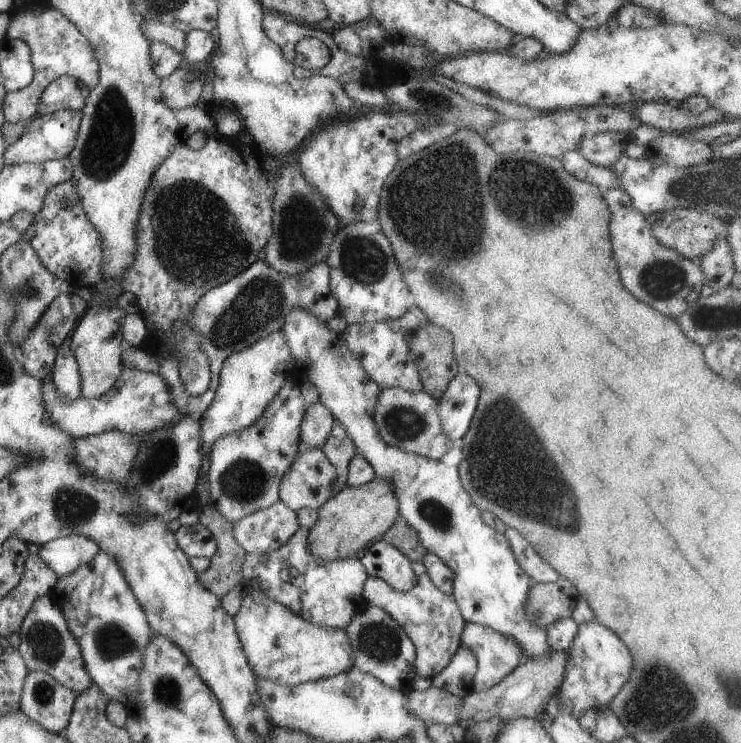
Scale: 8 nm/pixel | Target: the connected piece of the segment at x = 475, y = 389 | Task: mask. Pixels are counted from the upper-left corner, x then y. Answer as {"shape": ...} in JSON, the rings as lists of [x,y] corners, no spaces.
{"shape":[[[459,372],[439,400],[439,410],[444,434],[451,441],[468,432],[480,396],[480,387],[474,378]]]}

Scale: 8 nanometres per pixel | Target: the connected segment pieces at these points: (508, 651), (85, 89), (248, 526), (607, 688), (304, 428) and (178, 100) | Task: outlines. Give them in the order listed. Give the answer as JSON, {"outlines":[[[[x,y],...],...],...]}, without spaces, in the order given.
{"outlines":[[[[465,621],[461,646],[470,647],[477,658],[474,692],[492,688],[524,660],[519,644],[487,626]]],[[[62,75],[53,80],[41,94],[37,106],[37,116],[59,110],[81,111],[91,88],[70,75]]],[[[279,500],[235,522],[233,533],[246,552],[264,554],[286,544],[299,528],[297,511]]],[[[598,622],[579,624],[572,646],[564,651],[567,665],[559,701],[579,720],[584,711],[608,705],[631,675],[633,660],[621,638]]],[[[320,401],[311,404],[300,425],[302,446],[322,449],[335,423],[331,410]]],[[[178,67],[170,76],[161,79],[161,89],[164,102],[171,109],[180,110],[197,104],[203,82],[190,71]]]]}

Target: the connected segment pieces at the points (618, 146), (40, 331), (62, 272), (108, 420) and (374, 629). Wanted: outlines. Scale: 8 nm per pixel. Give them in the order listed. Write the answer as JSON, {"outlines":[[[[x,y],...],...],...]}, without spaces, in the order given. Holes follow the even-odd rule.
{"outlines":[[[[604,131],[586,136],[579,144],[579,151],[592,164],[611,168],[625,154],[630,136],[625,132]]],[[[58,295],[50,303],[48,310],[38,319],[36,326],[30,331],[27,339],[20,344],[23,354],[24,370],[30,376],[40,379],[46,378],[52,372],[59,346],[71,336],[71,333],[77,325],[76,321],[80,318],[73,309],[71,295]]],[[[72,179],[57,184],[48,191],[42,210],[35,214],[33,225],[36,234],[29,243],[37,252],[42,266],[45,266],[47,271],[69,282],[75,290],[81,287],[92,289],[96,283],[103,281],[101,234],[98,234],[84,212],[81,198]],[[64,199],[68,201],[67,205],[62,203]]],[[[123,367],[114,386],[98,398],[78,397],[71,403],[62,399],[55,391],[53,381],[43,384],[43,401],[53,425],[64,430],[71,437],[85,437],[106,431],[117,430],[133,435],[145,435],[160,427],[173,425],[183,415],[174,404],[166,381],[158,373]]],[[[367,607],[354,615],[345,631],[352,647],[354,668],[371,674],[387,687],[406,692],[414,688],[414,681],[418,680],[414,666],[415,646],[391,614],[378,607]]]]}

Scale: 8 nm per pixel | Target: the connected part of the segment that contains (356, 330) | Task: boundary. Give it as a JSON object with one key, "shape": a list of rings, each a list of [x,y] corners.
{"shape":[[[410,307],[400,318],[366,324],[349,324],[341,333],[345,345],[352,351],[355,360],[363,366],[368,376],[381,388],[400,387],[410,392],[423,390],[418,367],[411,358],[407,333],[427,320],[425,312]]]}

